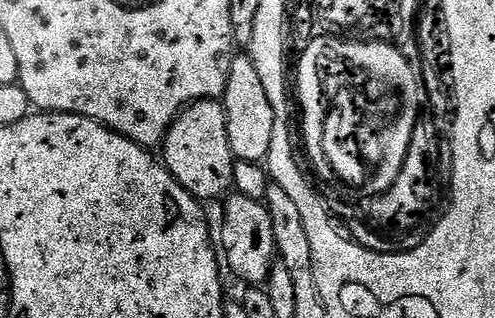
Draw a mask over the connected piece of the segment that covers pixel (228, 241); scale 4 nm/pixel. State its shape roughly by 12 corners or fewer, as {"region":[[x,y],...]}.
{"region":[[261,199],[222,205],[225,266],[265,284],[276,262],[272,217]]}

